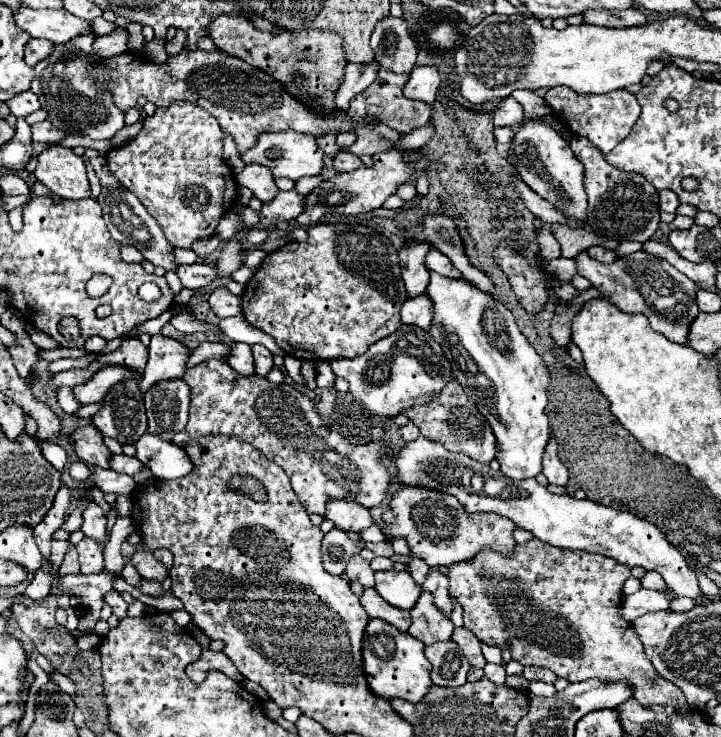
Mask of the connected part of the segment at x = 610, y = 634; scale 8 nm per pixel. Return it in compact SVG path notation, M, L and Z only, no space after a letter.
M531 538L525 544L515 546L513 558L499 556L497 552L481 552L471 564L453 564L449 570L449 594L459 600L465 610L463 624L475 632L475 636L491 646L507 646L511 656L523 666L539 666L553 670L559 678L569 682L581 682L597 678L603 682L627 682L633 690L633 698L641 706L673 706L677 716L689 712L689 704L683 698L679 686L663 680L653 664L647 660L643 642L639 640L631 622L621 616L623 608L623 582L631 576L625 564L619 564L607 556L557 548L539 538Z

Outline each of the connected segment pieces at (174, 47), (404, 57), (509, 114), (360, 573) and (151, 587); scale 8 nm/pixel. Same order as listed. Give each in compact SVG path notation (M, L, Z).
M177 29L175 38L173 38L171 41L168 41L165 46L168 55L173 56L182 51L184 48L185 40L185 32L181 29Z
M383 18L371 34L375 62L395 74L409 74L415 68L417 48L403 18Z
M511 96L503 98L497 106L497 110L493 112L493 124L495 126L509 126L513 130L519 130L527 120L531 120L531 118L525 116L521 104Z
M353 556L347 564L345 570L345 578L347 580L359 580L365 588L373 588L375 580L373 580L373 570L369 568L369 562L363 560L361 556Z
M141 578L139 590L141 590L143 594L155 596L155 598L159 598L159 596L163 596L163 594L165 594L165 590L163 590L163 584L161 584L161 582L157 582L157 580L145 580L145 578Z

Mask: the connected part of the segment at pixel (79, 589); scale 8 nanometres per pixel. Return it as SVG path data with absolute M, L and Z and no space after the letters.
M107 570L99 574L77 574L77 576L61 576L55 584L55 594L71 594L79 598L81 606L85 608L85 614L79 620L81 632L91 632L95 626L95 620L99 618L99 608L103 606L105 594L113 590L113 582L121 578L117 574L111 574Z

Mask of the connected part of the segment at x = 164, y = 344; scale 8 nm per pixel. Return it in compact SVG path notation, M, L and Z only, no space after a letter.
M163 334L153 336L149 346L149 362L139 380L141 392L147 392L157 382L183 378L187 358L189 358L189 350L181 342L167 338Z

